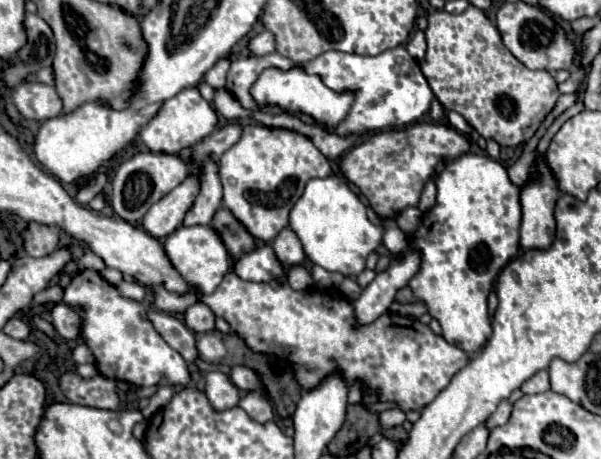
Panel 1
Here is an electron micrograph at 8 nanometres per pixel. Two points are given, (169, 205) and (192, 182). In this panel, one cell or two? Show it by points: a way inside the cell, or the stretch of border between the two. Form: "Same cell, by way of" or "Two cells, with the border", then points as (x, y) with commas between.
Same cell, by way of (183, 197)

